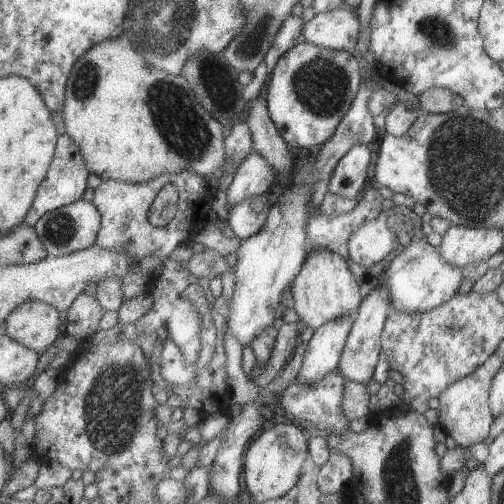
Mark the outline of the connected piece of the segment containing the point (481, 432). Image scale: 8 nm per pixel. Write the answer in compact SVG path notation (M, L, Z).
M492 353L484 364L481 364L471 372L468 376L464 376L460 380L453 382L444 389L444 392L438 396L439 407L437 409L439 416L439 425L447 435L452 436L457 445L469 447L472 444L484 442L490 434L490 424L494 418L490 414L490 406L488 406L489 392L492 380L496 373L502 369L500 356Z

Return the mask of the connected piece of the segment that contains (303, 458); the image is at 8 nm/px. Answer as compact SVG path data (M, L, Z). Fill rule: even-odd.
M275 424L257 435L258 438L248 446L244 462L244 474L250 494L258 503L266 502L294 493L303 466L308 462L309 447L300 428L292 424Z

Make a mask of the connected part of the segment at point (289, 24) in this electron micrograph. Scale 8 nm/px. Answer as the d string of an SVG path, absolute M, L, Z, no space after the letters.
M289 15L286 20L282 22L282 26L280 26L280 30L278 30L277 36L274 38L271 48L268 50L265 57L269 72L276 67L278 60L288 49L303 40L301 32L304 21L303 18Z

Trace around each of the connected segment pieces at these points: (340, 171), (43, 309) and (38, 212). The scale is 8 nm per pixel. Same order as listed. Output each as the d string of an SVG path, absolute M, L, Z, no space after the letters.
M355 145L342 159L329 181L329 193L344 199L356 199L368 178L368 168L373 161L367 145Z
M31 299L7 317L7 336L42 354L59 339L60 314L47 303Z
M67 133L59 136L50 167L38 186L34 201L24 218L23 224L34 227L38 220L46 215L46 212L53 212L58 208L81 200L87 189L88 176L90 173L84 163L80 148Z

